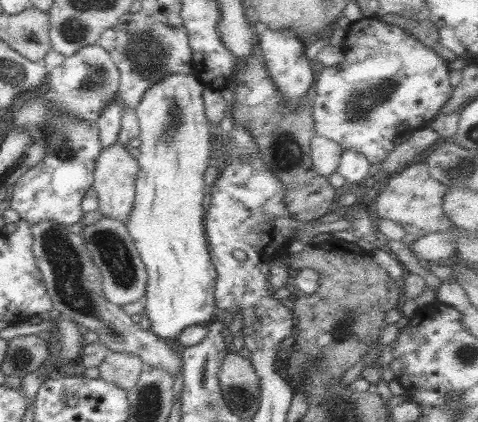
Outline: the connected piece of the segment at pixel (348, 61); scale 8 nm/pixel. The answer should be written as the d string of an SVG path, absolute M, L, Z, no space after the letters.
M364 17L363 19L350 23L346 30L342 50L344 60L340 62L340 64L337 64L335 67L328 66L317 69L316 88L314 88L316 94L310 96L310 100L312 100L312 118L315 122L315 134L337 142L344 151L353 150L359 152L368 159L368 162L370 162L373 167L376 167L394 150L396 140L398 140L400 136L410 134L417 129L422 129L424 126L427 126L428 122L438 113L442 112L441 108L445 105L445 102L449 100L454 88L450 85L450 76L448 75L450 66L436 51L416 40L414 36L407 34L402 28L398 28L395 24L390 24L382 21L380 18L374 17Z

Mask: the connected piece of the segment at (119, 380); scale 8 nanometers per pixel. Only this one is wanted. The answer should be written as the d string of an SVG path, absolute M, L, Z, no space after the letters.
M107 351L104 360L97 367L100 378L120 386L124 391L136 386L144 361L136 355L127 352Z

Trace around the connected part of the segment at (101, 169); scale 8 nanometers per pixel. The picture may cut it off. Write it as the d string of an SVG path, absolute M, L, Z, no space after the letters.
M119 142L103 148L94 169L93 189L99 198L99 211L104 217L126 222L135 201L135 184L139 174L138 161L133 150L127 150Z

